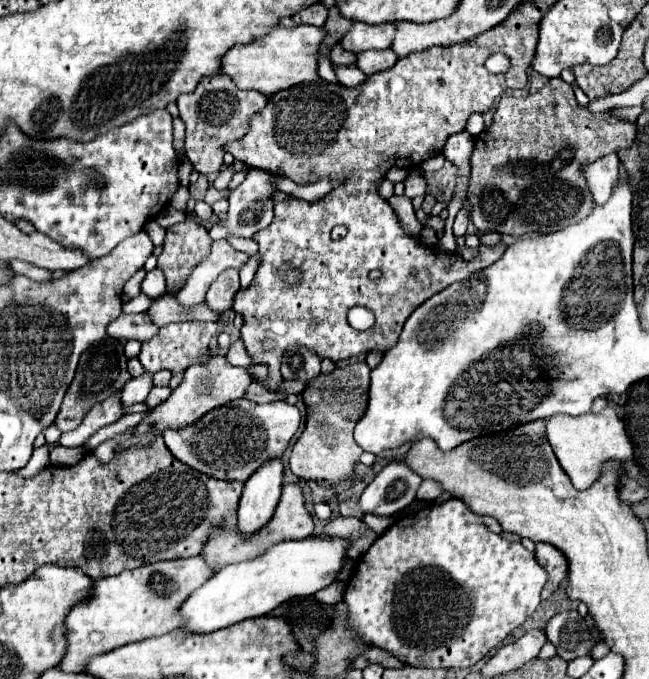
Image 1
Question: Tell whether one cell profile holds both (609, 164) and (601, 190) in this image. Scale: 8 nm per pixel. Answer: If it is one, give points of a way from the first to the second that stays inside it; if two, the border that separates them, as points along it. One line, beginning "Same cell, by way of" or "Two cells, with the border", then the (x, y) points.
Same cell, by way of (613, 172)

